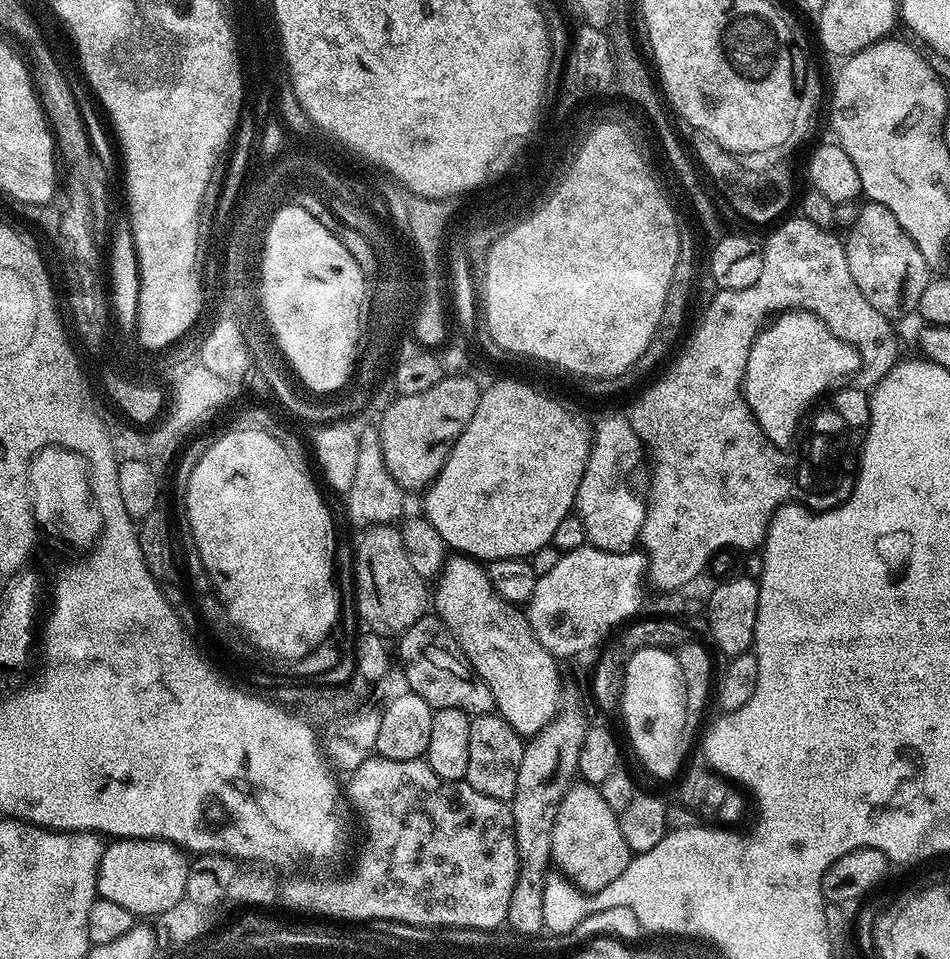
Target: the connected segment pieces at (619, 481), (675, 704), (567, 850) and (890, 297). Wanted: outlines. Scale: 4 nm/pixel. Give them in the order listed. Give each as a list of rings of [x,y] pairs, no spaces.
[[[610,420],[594,428],[592,449],[574,505],[575,515],[580,517],[586,530],[586,541],[591,547],[603,552],[631,552],[637,547],[646,504],[632,493],[624,476],[630,475],[639,466],[640,460],[642,464],[640,439],[632,436],[622,420]]]
[[[643,648],[631,653],[626,660],[624,698],[619,711],[628,723],[628,740],[636,747],[636,756],[644,763],[648,772],[653,772],[660,780],[668,780],[676,772],[680,760],[680,744],[684,740],[684,683],[682,670],[676,668],[675,655],[666,648]]]
[[[583,782],[573,783],[560,801],[552,827],[551,863],[581,892],[591,894],[610,886],[626,870],[630,853],[622,838],[620,817],[602,798],[599,787]]]
[[[871,202],[865,205],[859,209],[852,227],[847,229],[846,262],[850,262],[850,274],[858,290],[862,290],[862,298],[887,320],[899,322],[903,316],[916,312],[922,290],[926,290],[930,279],[930,266],[926,258],[922,258],[922,250],[914,246],[914,238],[898,226],[898,218],[894,218],[886,206]]]

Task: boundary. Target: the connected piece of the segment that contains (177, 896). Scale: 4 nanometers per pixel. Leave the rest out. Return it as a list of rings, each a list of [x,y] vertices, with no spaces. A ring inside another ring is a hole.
[[[113,839],[102,854],[96,879],[97,897],[126,906],[133,917],[156,918],[185,899],[189,863],[189,857],[171,840]]]

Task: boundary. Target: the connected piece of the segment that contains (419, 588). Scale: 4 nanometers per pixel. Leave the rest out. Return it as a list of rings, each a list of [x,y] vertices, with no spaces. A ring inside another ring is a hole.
[[[399,527],[370,528],[361,536],[364,537],[356,544],[356,608],[360,611],[361,618],[364,619],[363,627],[385,638],[399,637],[410,626],[414,626],[418,618],[422,618],[429,611],[429,585],[413,569],[413,564],[409,563]]]

